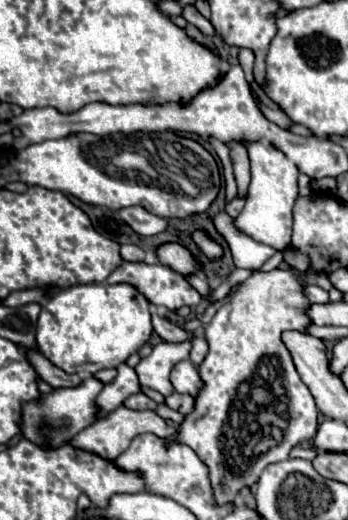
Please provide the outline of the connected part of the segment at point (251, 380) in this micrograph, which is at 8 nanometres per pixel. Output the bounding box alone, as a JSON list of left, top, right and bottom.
[168,266,318,504]

